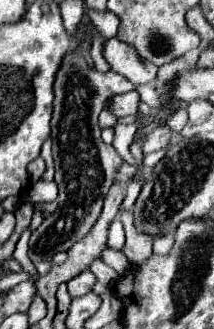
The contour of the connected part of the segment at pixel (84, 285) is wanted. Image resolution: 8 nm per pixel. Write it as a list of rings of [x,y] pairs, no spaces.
[[[82,271],[80,275],[76,275],[74,279],[70,279],[70,281],[66,283],[66,285],[68,285],[68,293],[70,293],[72,297],[82,297],[82,295],[86,295],[86,293],[92,291],[94,281],[96,281],[96,277],[94,277],[92,271]]]

